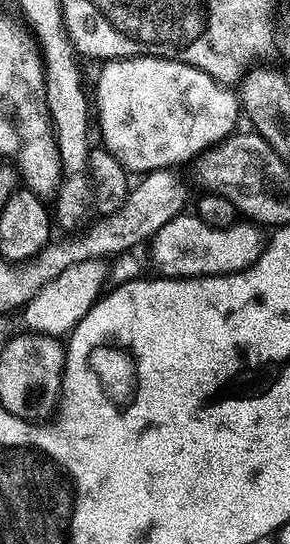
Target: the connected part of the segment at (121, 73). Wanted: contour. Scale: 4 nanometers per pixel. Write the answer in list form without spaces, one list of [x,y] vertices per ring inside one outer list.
[[[119,58],[104,63],[97,78],[95,90],[95,114],[101,117],[101,134],[105,137],[104,149],[117,155],[122,166],[130,172],[152,172],[181,168],[184,162],[196,154],[204,155],[238,129],[237,114],[242,113],[236,93],[228,85],[217,82],[207,72],[191,64],[176,62],[170,58]]]

